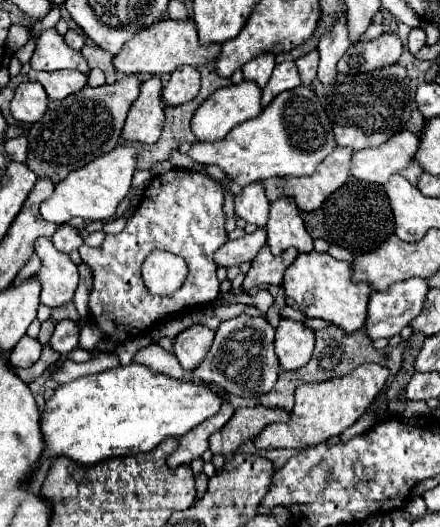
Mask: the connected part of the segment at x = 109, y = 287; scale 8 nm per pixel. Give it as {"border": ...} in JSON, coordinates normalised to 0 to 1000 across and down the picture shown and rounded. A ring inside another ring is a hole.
{"border":[[[384,323],[343,338],[316,395],[289,417],[280,440],[243,444],[234,463],[220,471],[189,463],[180,474],[189,497],[211,520],[202,592],[239,638],[284,649],[289,641],[334,626],[339,615],[357,615],[402,588],[484,573],[498,562],[498,531],[489,524],[493,501],[484,497],[484,482],[516,459],[507,425],[507,364],[470,330],[439,323]],[[348,474],[407,482],[430,501],[430,524],[393,562],[348,562],[320,531],[320,501]]]}

